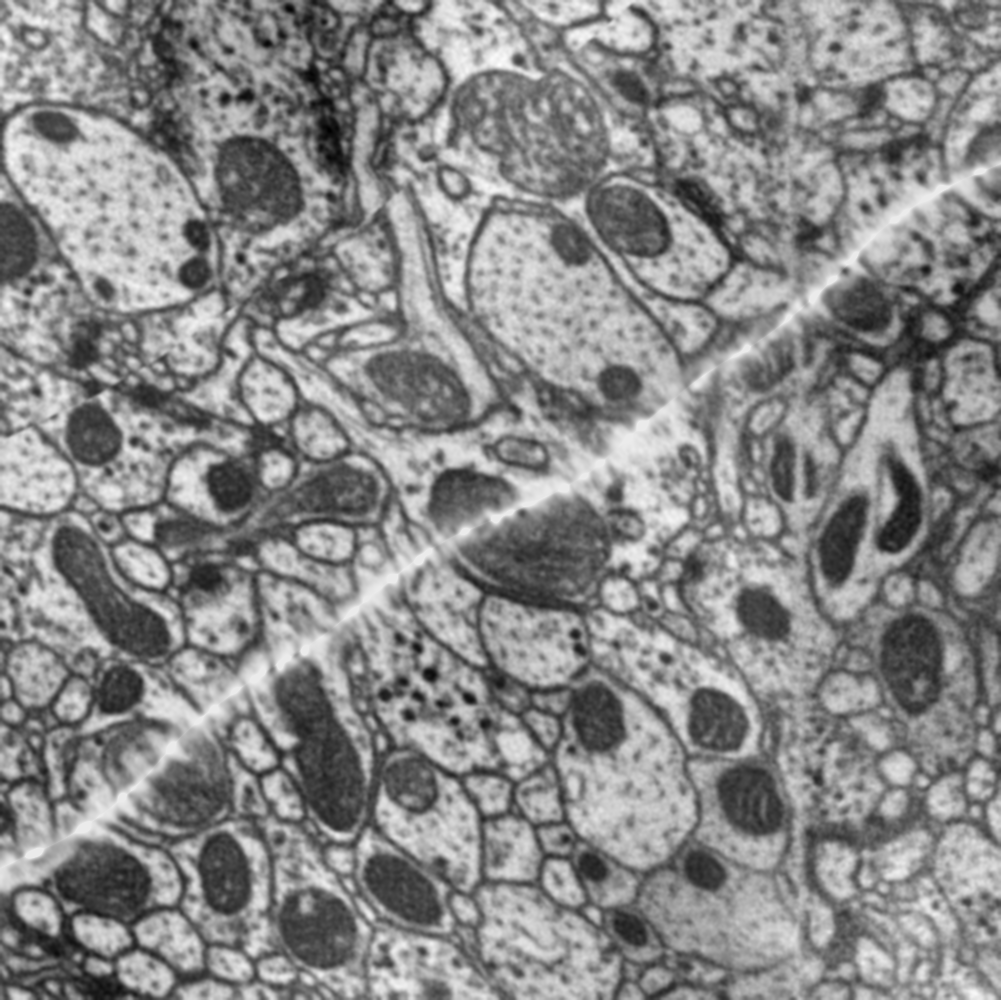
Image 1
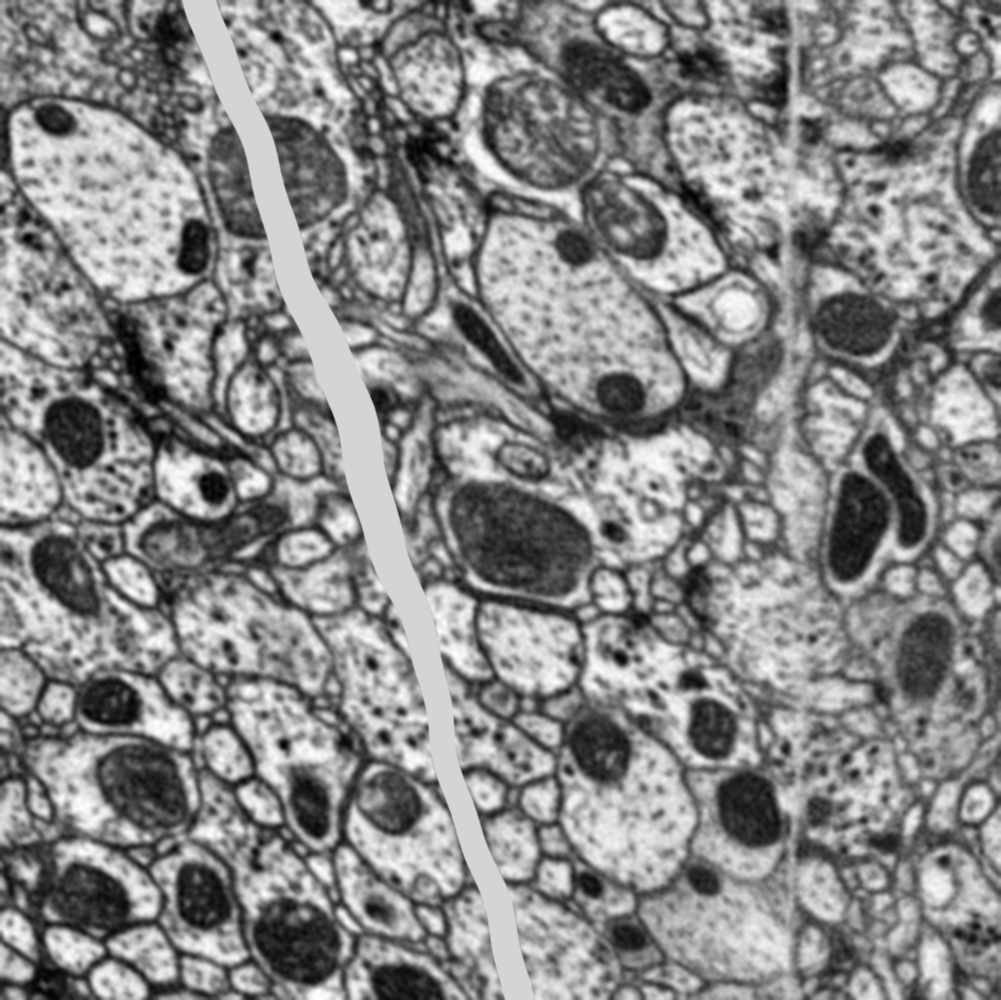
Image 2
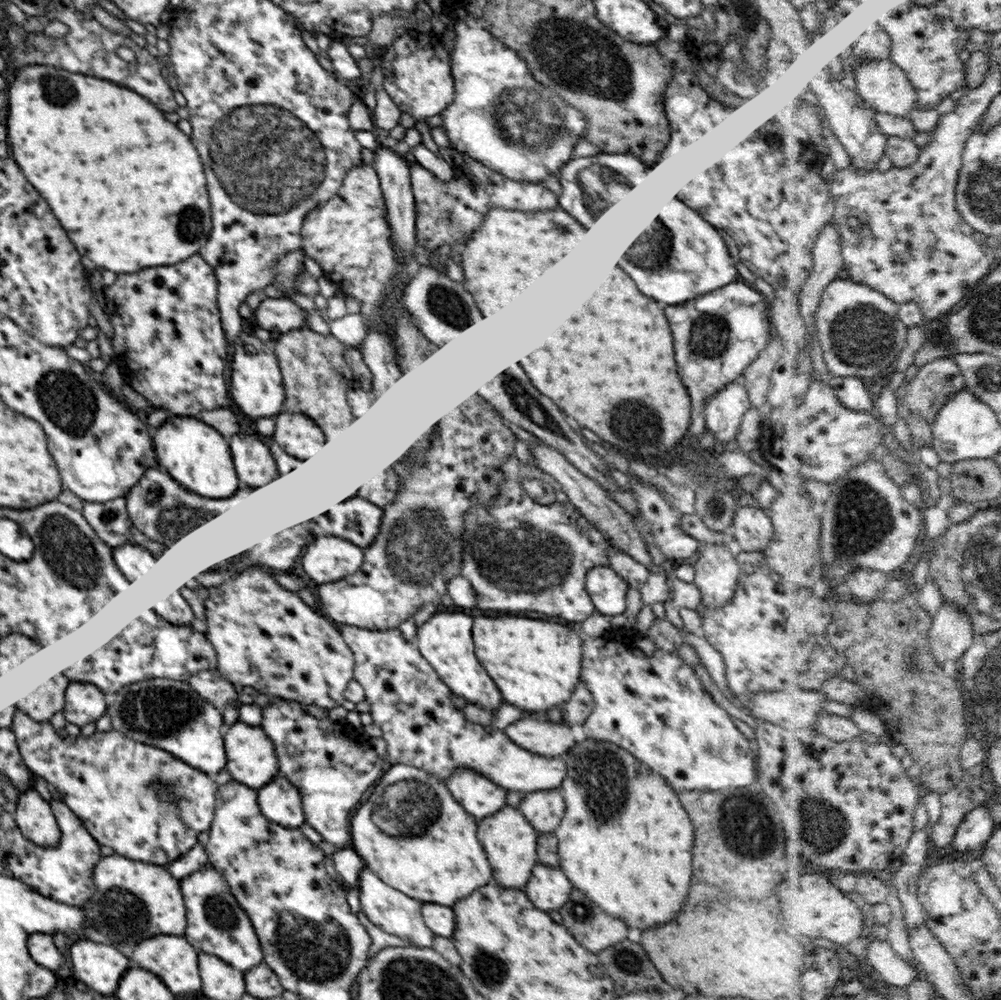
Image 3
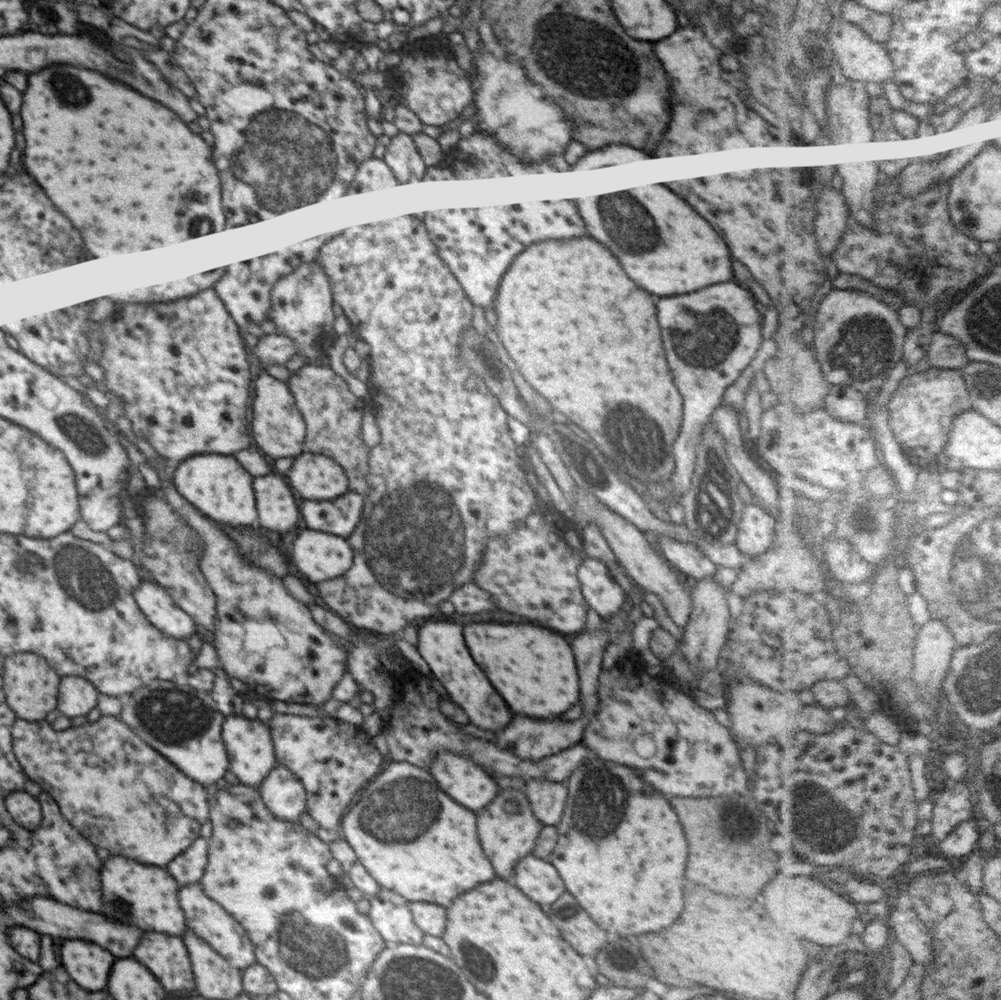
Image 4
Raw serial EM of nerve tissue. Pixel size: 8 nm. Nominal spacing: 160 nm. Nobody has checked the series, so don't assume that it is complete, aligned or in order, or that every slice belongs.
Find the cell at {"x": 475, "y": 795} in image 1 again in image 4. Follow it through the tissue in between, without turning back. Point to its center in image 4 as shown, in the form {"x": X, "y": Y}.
{"x": 470, "y": 784}

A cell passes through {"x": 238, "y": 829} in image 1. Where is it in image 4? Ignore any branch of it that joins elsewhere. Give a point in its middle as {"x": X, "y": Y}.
{"x": 206, "y": 918}

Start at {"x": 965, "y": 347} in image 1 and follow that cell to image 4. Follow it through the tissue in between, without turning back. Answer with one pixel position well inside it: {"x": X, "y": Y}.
{"x": 977, "y": 442}

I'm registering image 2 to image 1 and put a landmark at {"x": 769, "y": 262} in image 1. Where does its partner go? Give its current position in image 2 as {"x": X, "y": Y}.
{"x": 766, "y": 264}

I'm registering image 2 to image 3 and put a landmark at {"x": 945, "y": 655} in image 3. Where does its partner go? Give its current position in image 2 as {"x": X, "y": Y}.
{"x": 964, "y": 635}

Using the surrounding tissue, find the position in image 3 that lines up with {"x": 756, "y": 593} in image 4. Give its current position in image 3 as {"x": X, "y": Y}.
{"x": 759, "y": 587}

